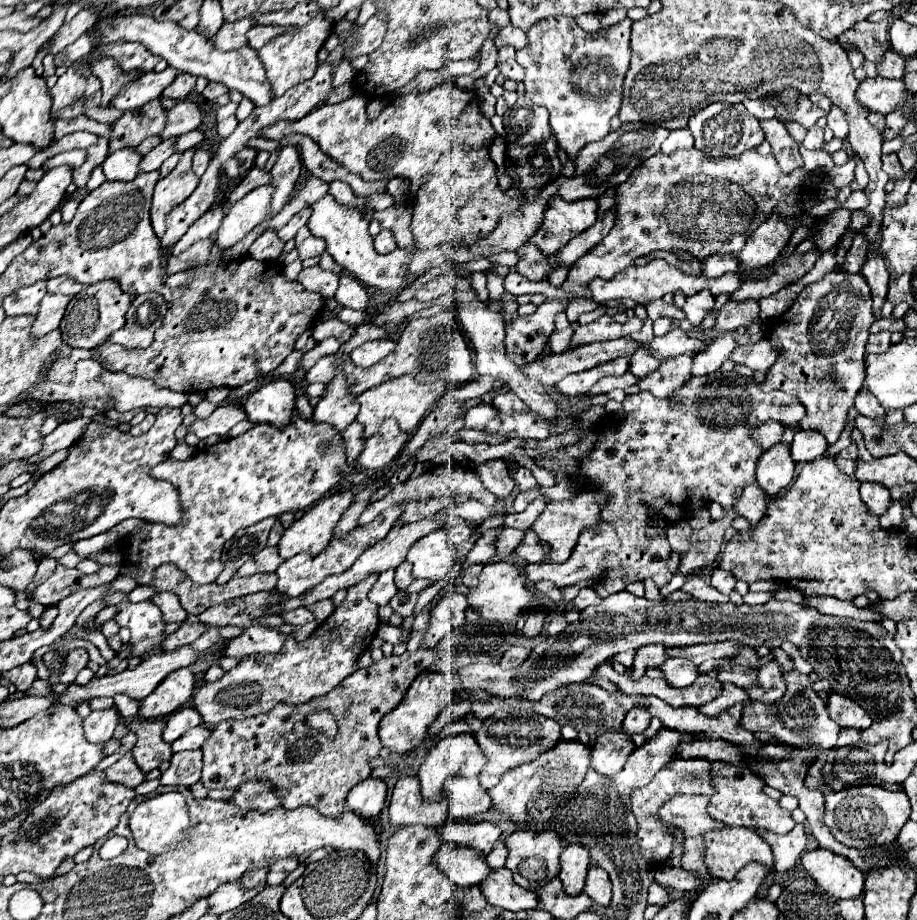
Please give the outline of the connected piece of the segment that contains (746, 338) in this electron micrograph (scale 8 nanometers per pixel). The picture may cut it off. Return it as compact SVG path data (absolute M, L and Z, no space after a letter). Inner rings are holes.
M731 332L731 334L723 334L719 338L715 338L703 352L699 352L699 356L695 356L695 362L693 362L693 376L703 376L703 374L713 374L721 368L721 364L731 358L731 354L735 352L737 346L743 346L743 344L751 344L751 336L745 332L745 334L737 334L737 332Z

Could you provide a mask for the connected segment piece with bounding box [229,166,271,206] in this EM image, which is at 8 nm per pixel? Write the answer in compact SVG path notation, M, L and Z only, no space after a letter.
M253 166L253 168L249 170L249 174L243 178L243 182L231 192L231 196L229 196L229 206L231 206L235 200L243 198L243 196L245 196L247 192L251 192L253 188L263 186L263 184L269 184L269 182L271 182L271 174L269 174L267 170L263 170L263 168Z

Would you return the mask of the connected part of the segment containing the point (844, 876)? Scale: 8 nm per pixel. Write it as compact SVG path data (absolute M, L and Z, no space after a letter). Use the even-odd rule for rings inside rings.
M817 848L803 856L805 872L835 898L859 898L863 896L865 876L845 858L829 850Z

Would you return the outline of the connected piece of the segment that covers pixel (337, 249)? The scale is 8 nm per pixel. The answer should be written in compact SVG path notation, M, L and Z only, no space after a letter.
M327 194L321 200L317 200L315 204L311 204L311 210L313 210L313 214L307 224L311 234L319 236L327 242L327 252L351 276L355 276L357 280L361 280L367 286L389 290L391 294L399 294L401 290L407 288L405 272L407 272L407 262L411 259L413 250L397 247L387 256L377 254L373 248L373 238L369 234L369 218L355 206L339 204L331 194Z

